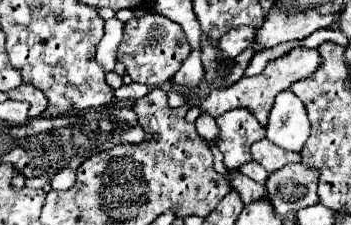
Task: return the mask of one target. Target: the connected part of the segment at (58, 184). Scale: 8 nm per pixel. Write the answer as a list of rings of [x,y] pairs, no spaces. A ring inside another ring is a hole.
[[[62,169],[50,181],[52,189],[70,189],[74,183],[76,183],[76,171],[74,169]]]

